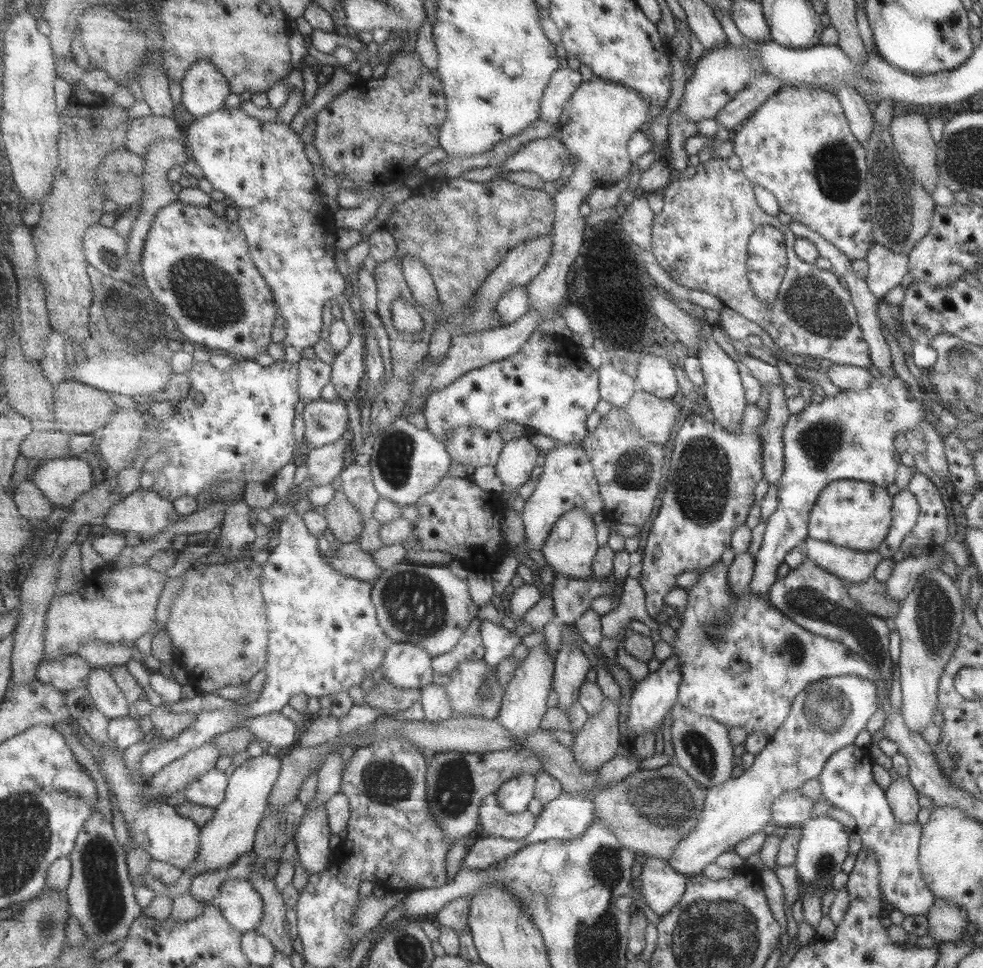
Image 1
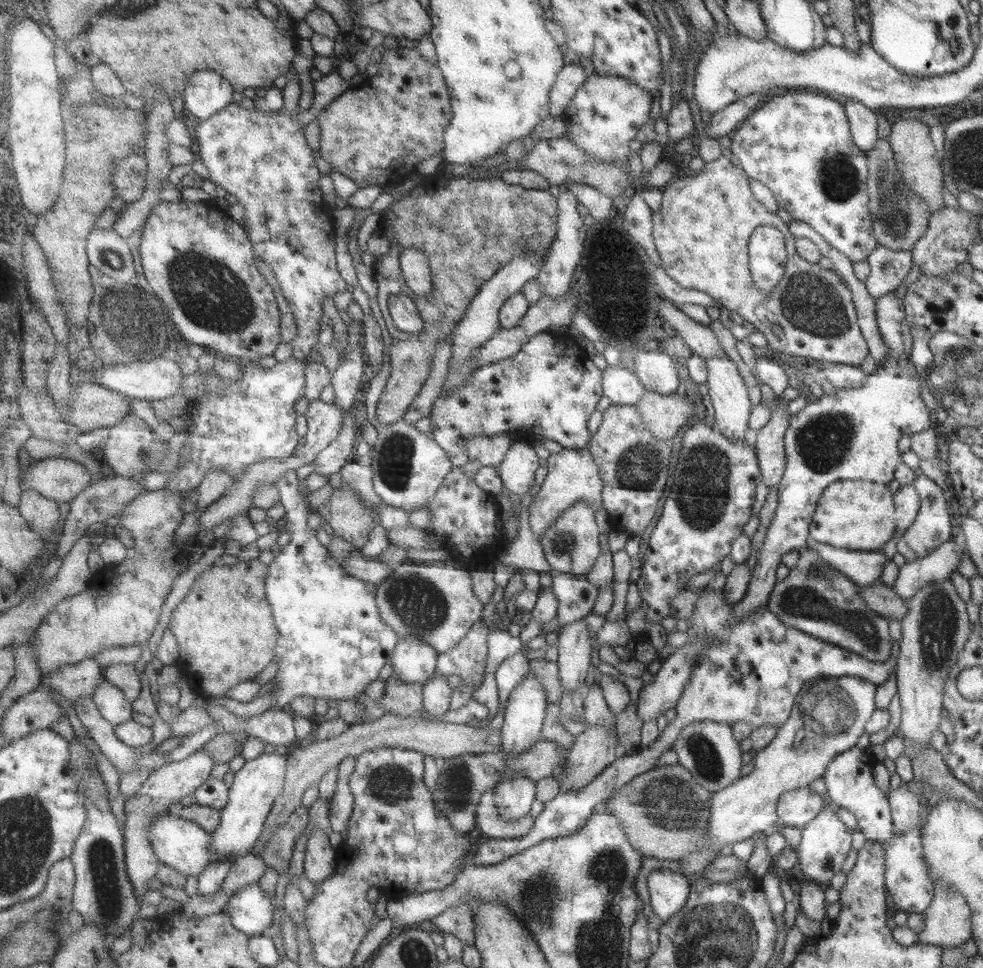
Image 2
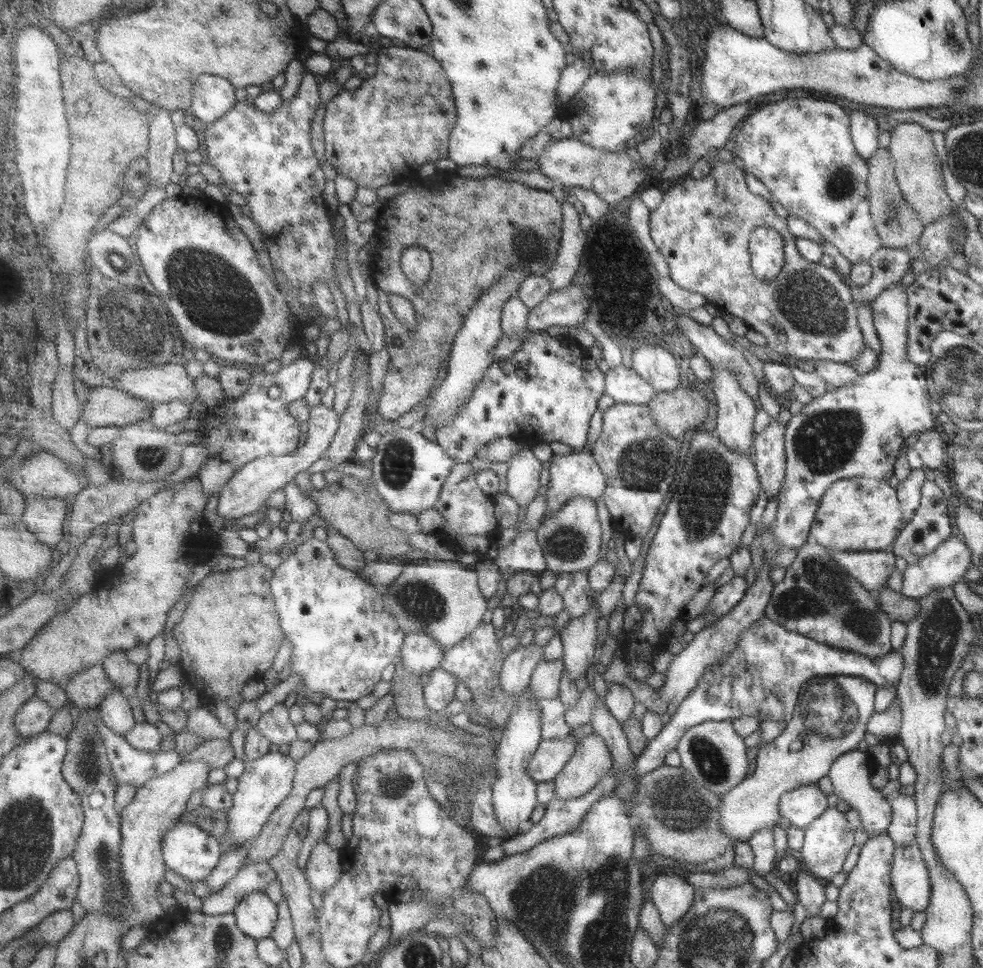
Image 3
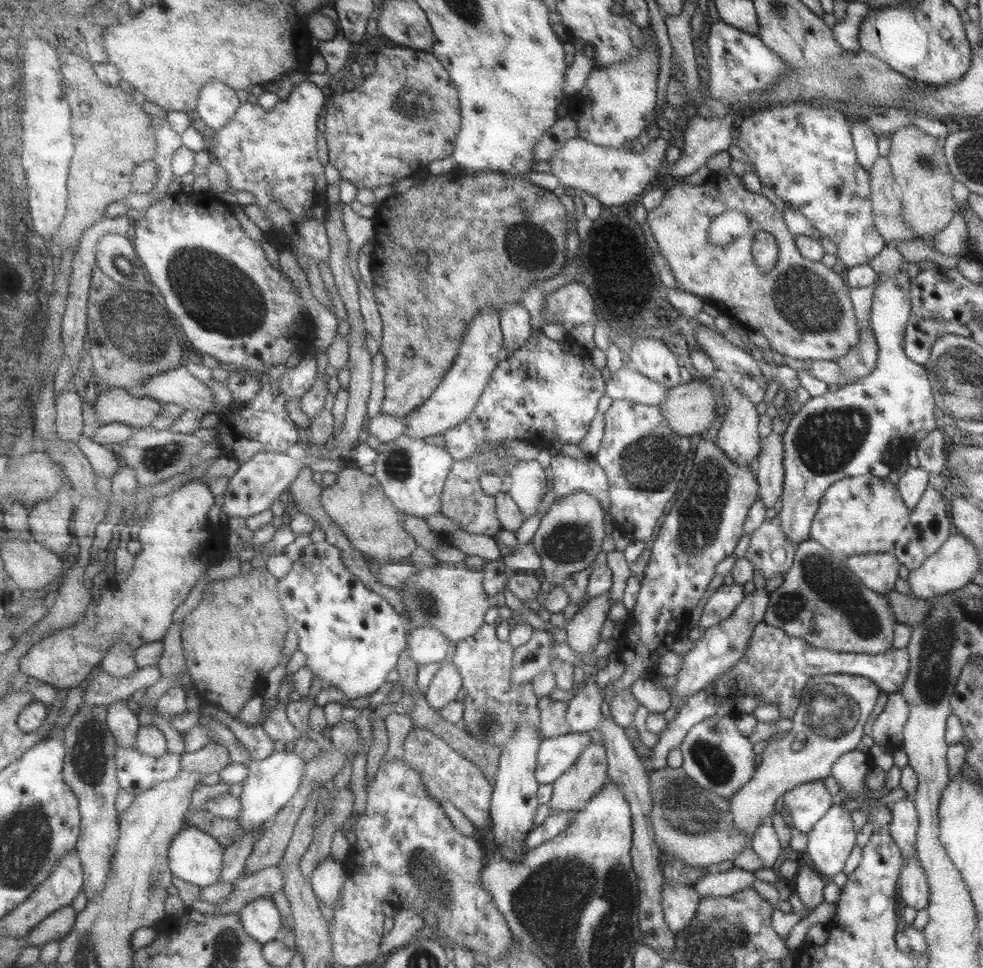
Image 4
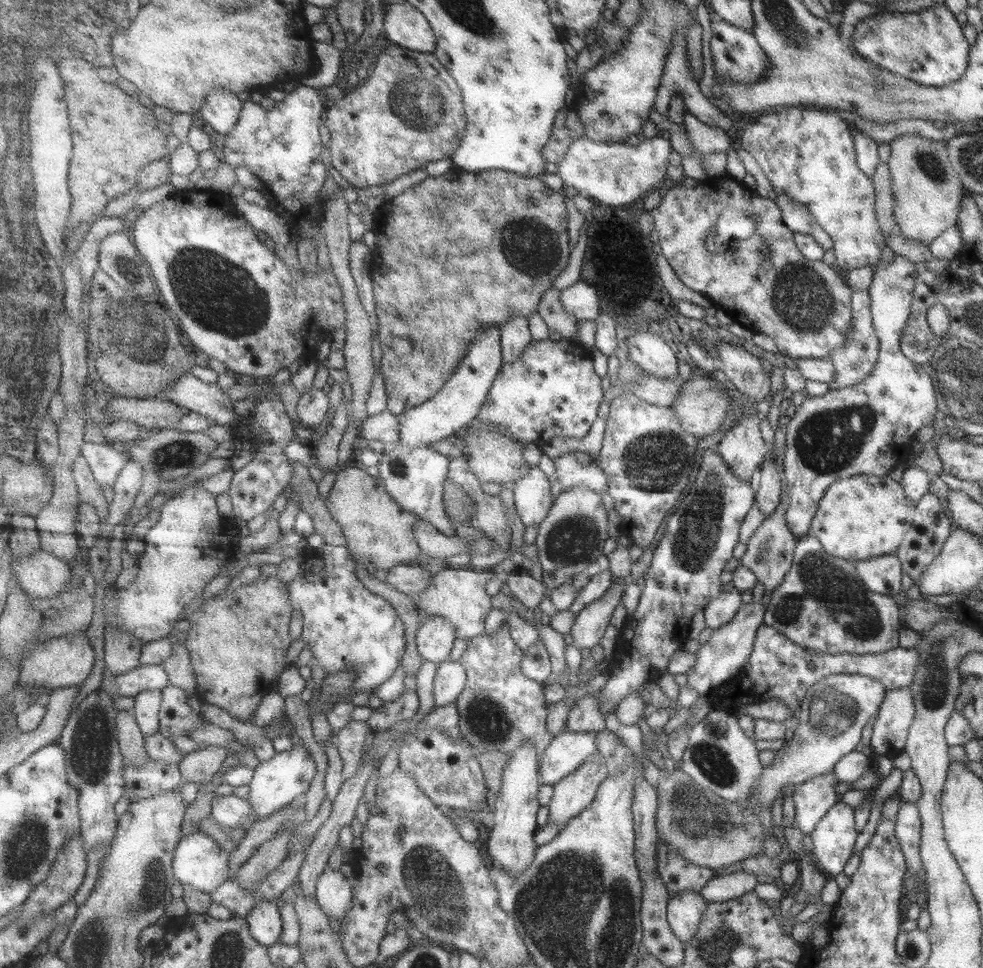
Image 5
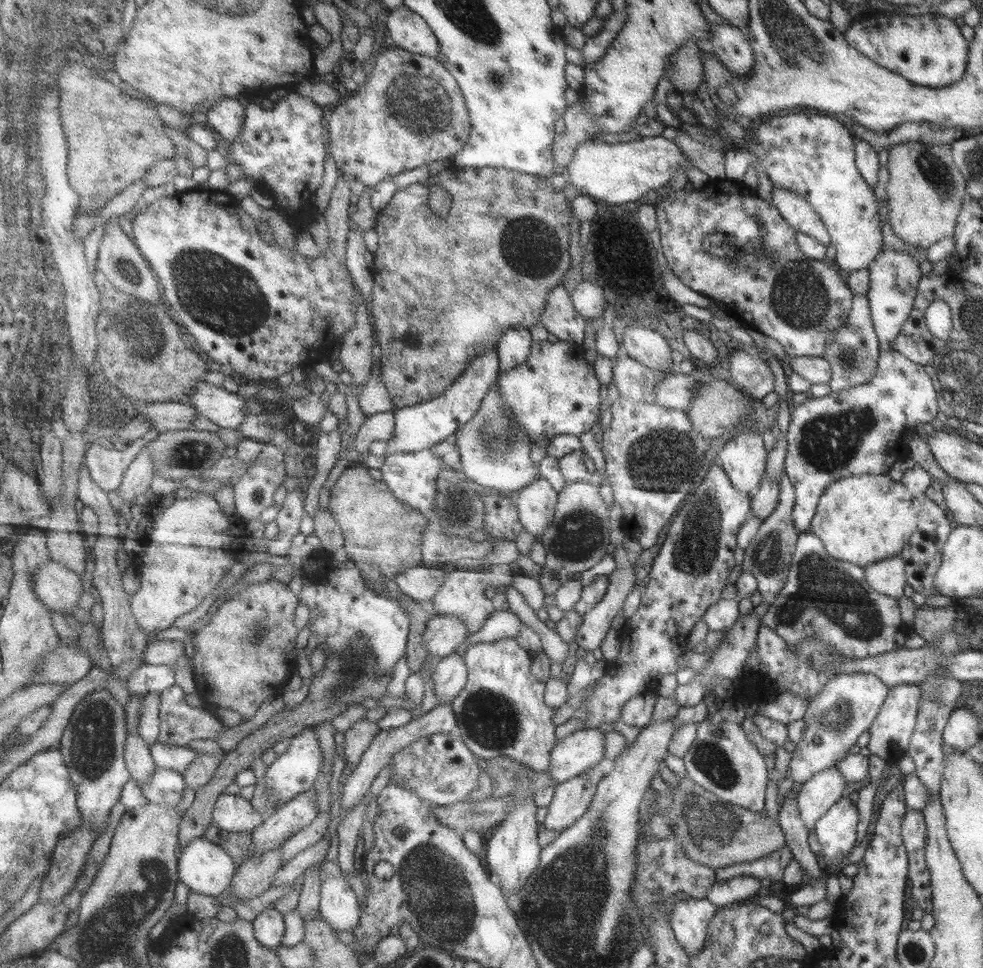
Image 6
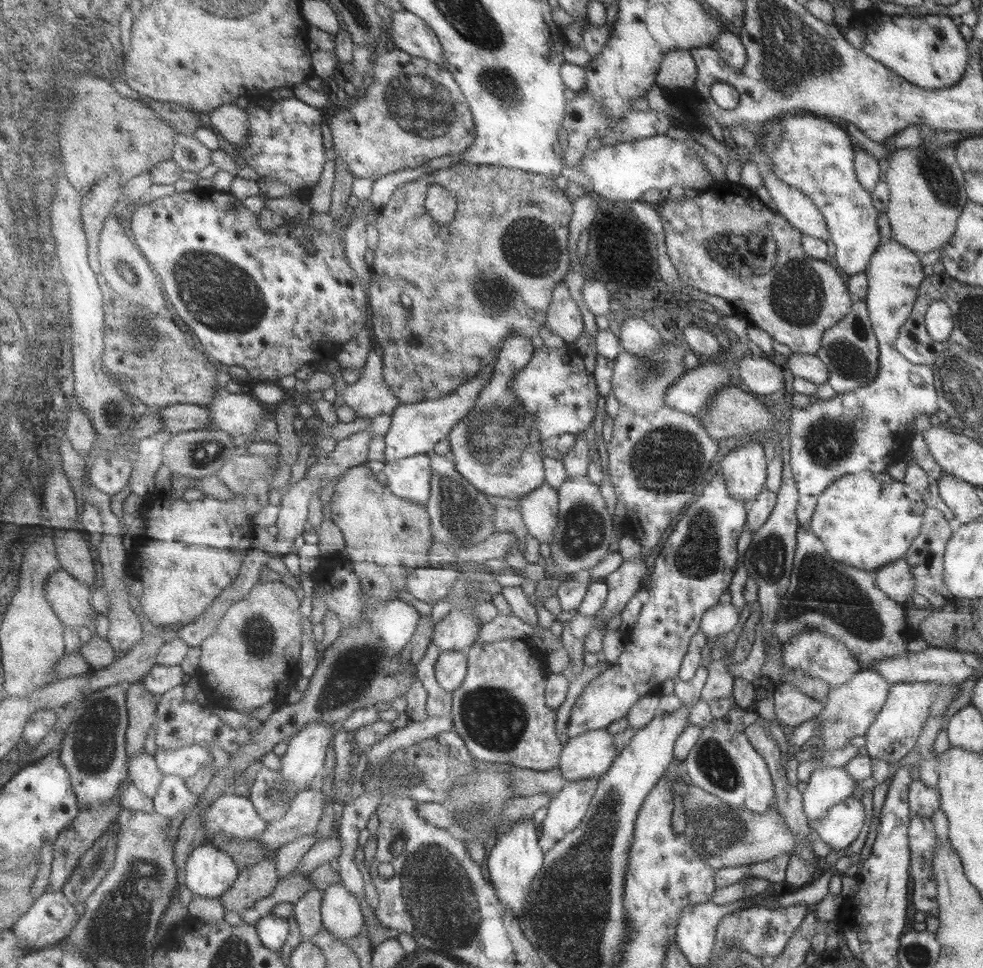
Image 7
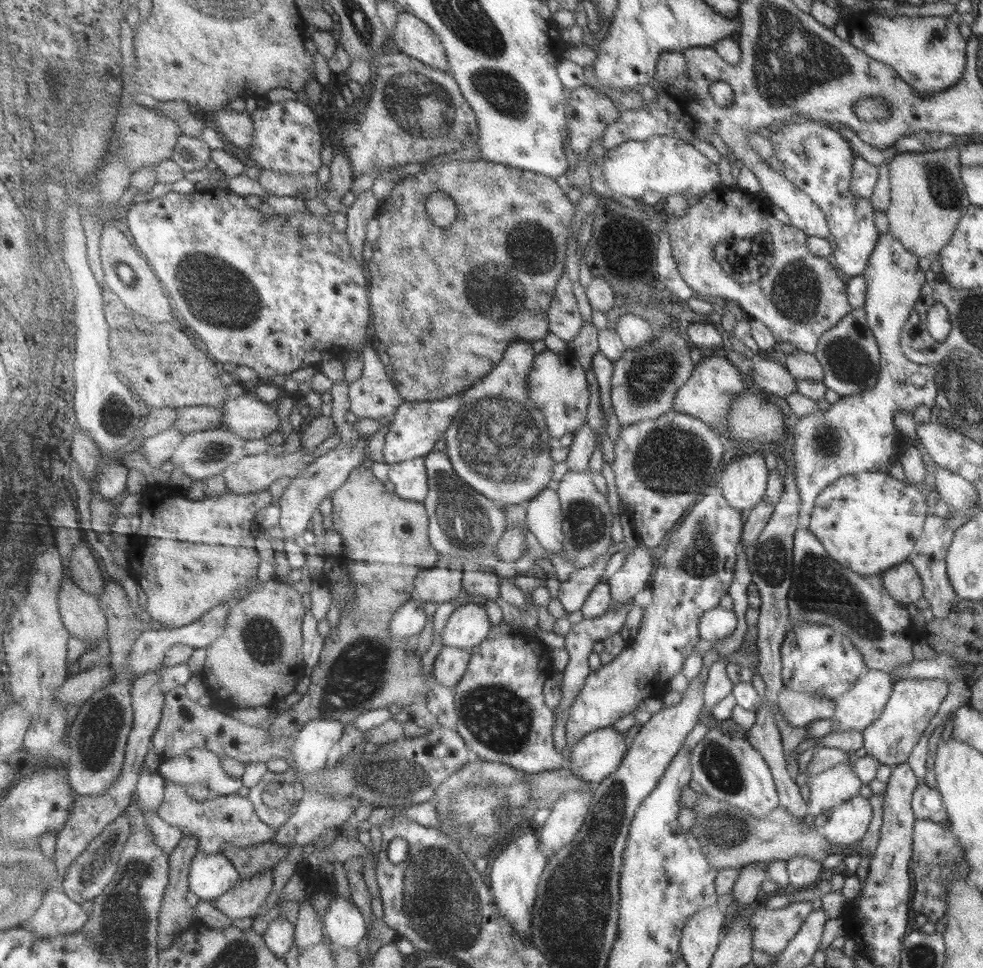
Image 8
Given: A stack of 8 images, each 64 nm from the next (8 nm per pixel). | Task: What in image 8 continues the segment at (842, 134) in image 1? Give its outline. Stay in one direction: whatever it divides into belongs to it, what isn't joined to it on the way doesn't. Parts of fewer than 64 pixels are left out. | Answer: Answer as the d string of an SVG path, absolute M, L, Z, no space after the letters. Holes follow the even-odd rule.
M797 118L785 124L781 130L772 133L769 140L776 152L774 156L783 164L784 169L781 173L783 178L800 188L823 211L829 232L835 241L835 249L830 255L833 266L843 272L845 276L861 275L865 271L865 266L867 266L868 258L879 232L873 222L873 208L869 201L856 198L850 194L851 162L855 154L849 149L849 143L839 133L831 130L827 124Z

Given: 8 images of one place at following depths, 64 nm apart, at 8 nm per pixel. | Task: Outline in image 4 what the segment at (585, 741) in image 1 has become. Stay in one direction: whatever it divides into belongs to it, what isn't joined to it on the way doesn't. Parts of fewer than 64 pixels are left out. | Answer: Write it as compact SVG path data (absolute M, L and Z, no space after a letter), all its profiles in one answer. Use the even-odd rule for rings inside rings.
M591 740L574 767L554 782L550 807L554 812L574 812L584 808L587 801L607 782L608 777L606 750Z

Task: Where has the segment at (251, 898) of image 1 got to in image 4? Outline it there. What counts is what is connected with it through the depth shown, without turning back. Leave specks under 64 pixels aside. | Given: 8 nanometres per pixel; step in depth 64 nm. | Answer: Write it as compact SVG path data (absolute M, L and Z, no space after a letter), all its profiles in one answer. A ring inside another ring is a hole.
M256 898L241 910L243 926L257 942L267 945L280 939L283 916L271 898Z

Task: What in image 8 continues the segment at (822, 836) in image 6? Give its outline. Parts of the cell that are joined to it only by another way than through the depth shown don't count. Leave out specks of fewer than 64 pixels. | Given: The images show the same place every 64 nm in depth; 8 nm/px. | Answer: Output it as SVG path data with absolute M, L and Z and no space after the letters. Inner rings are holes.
M857 794L830 809L825 823L816 828L830 844L849 847L865 834L871 815L869 801Z

